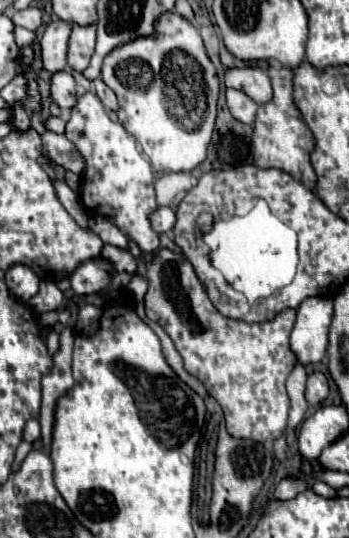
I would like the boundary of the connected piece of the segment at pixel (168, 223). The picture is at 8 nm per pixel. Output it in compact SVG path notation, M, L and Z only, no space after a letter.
M157 207L151 215L149 215L149 221L151 221L151 227L153 231L157 233L167 233L173 229L175 225L175 213L171 207Z

